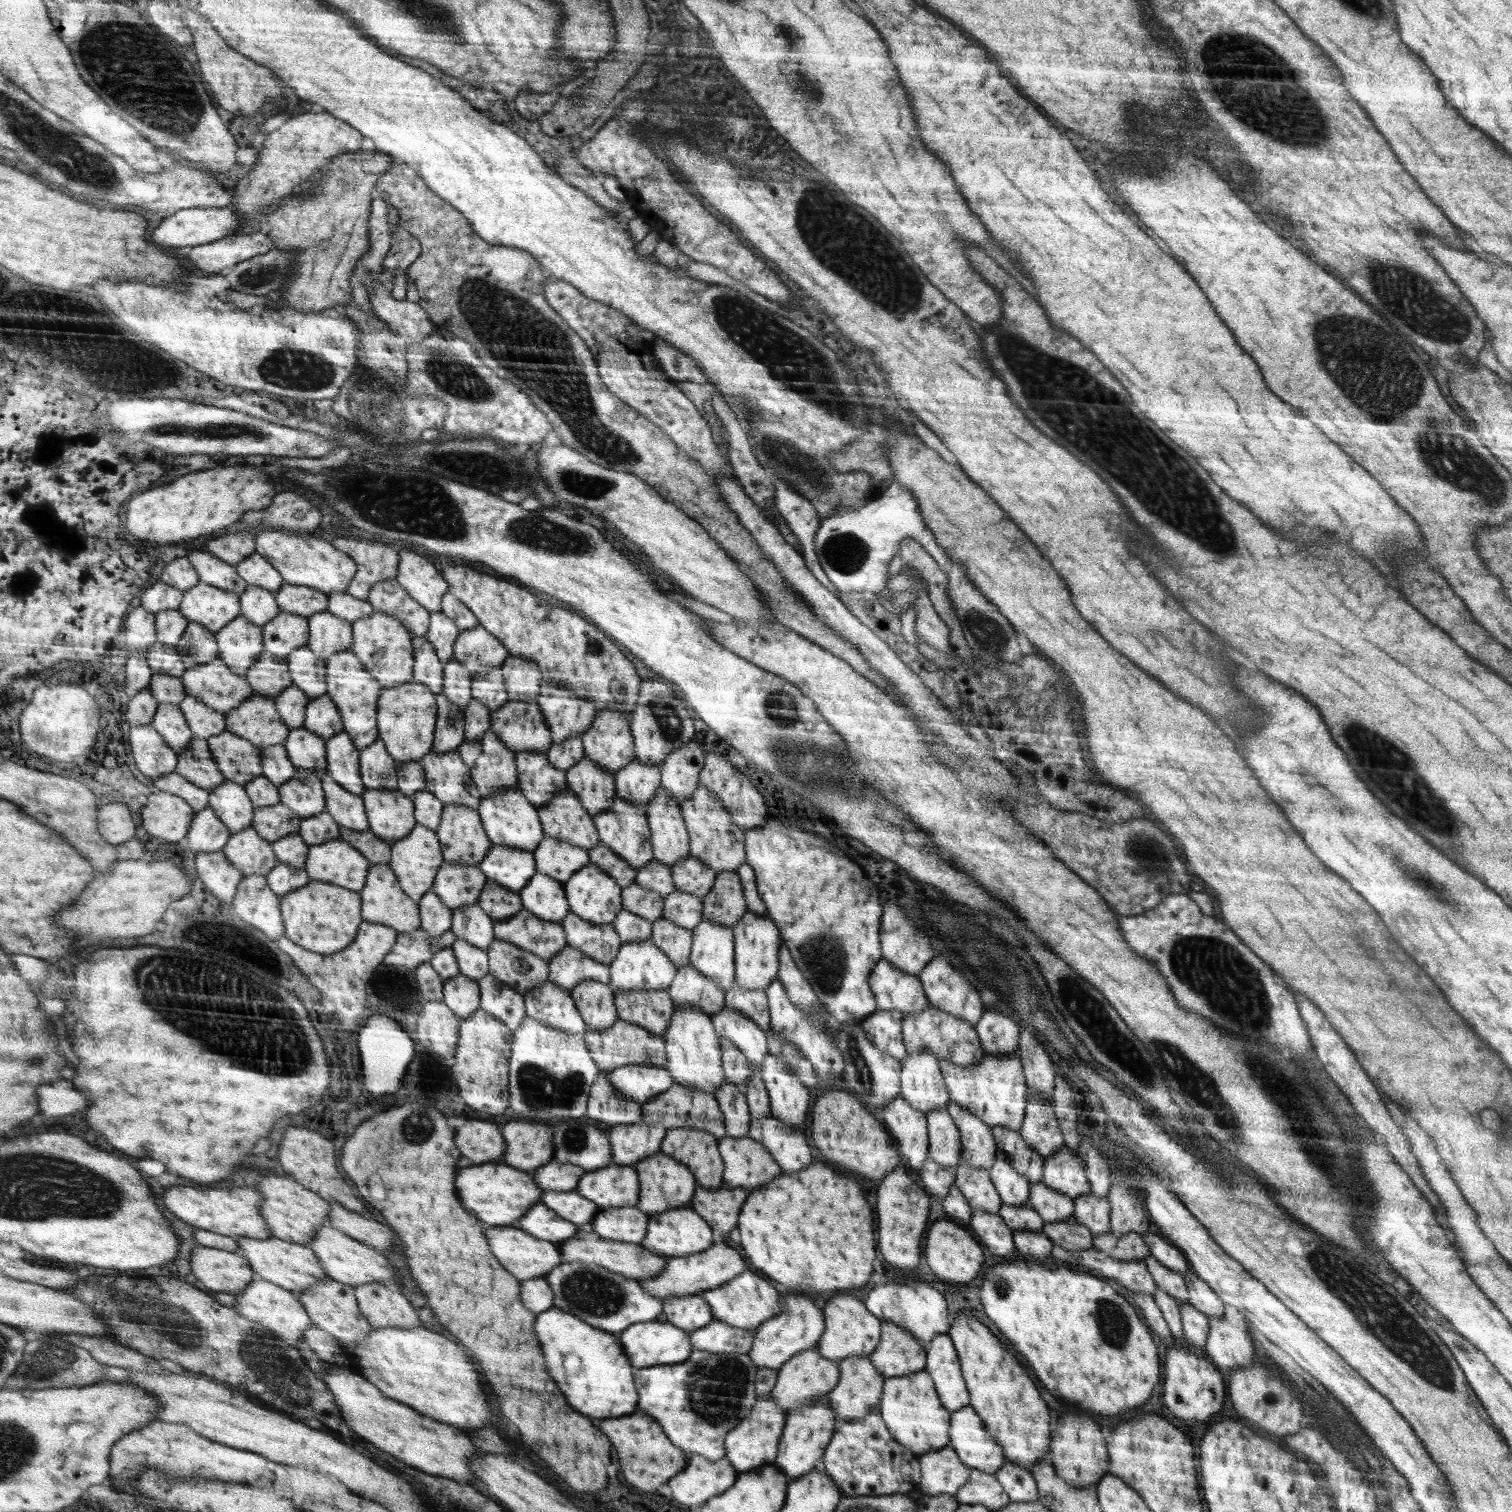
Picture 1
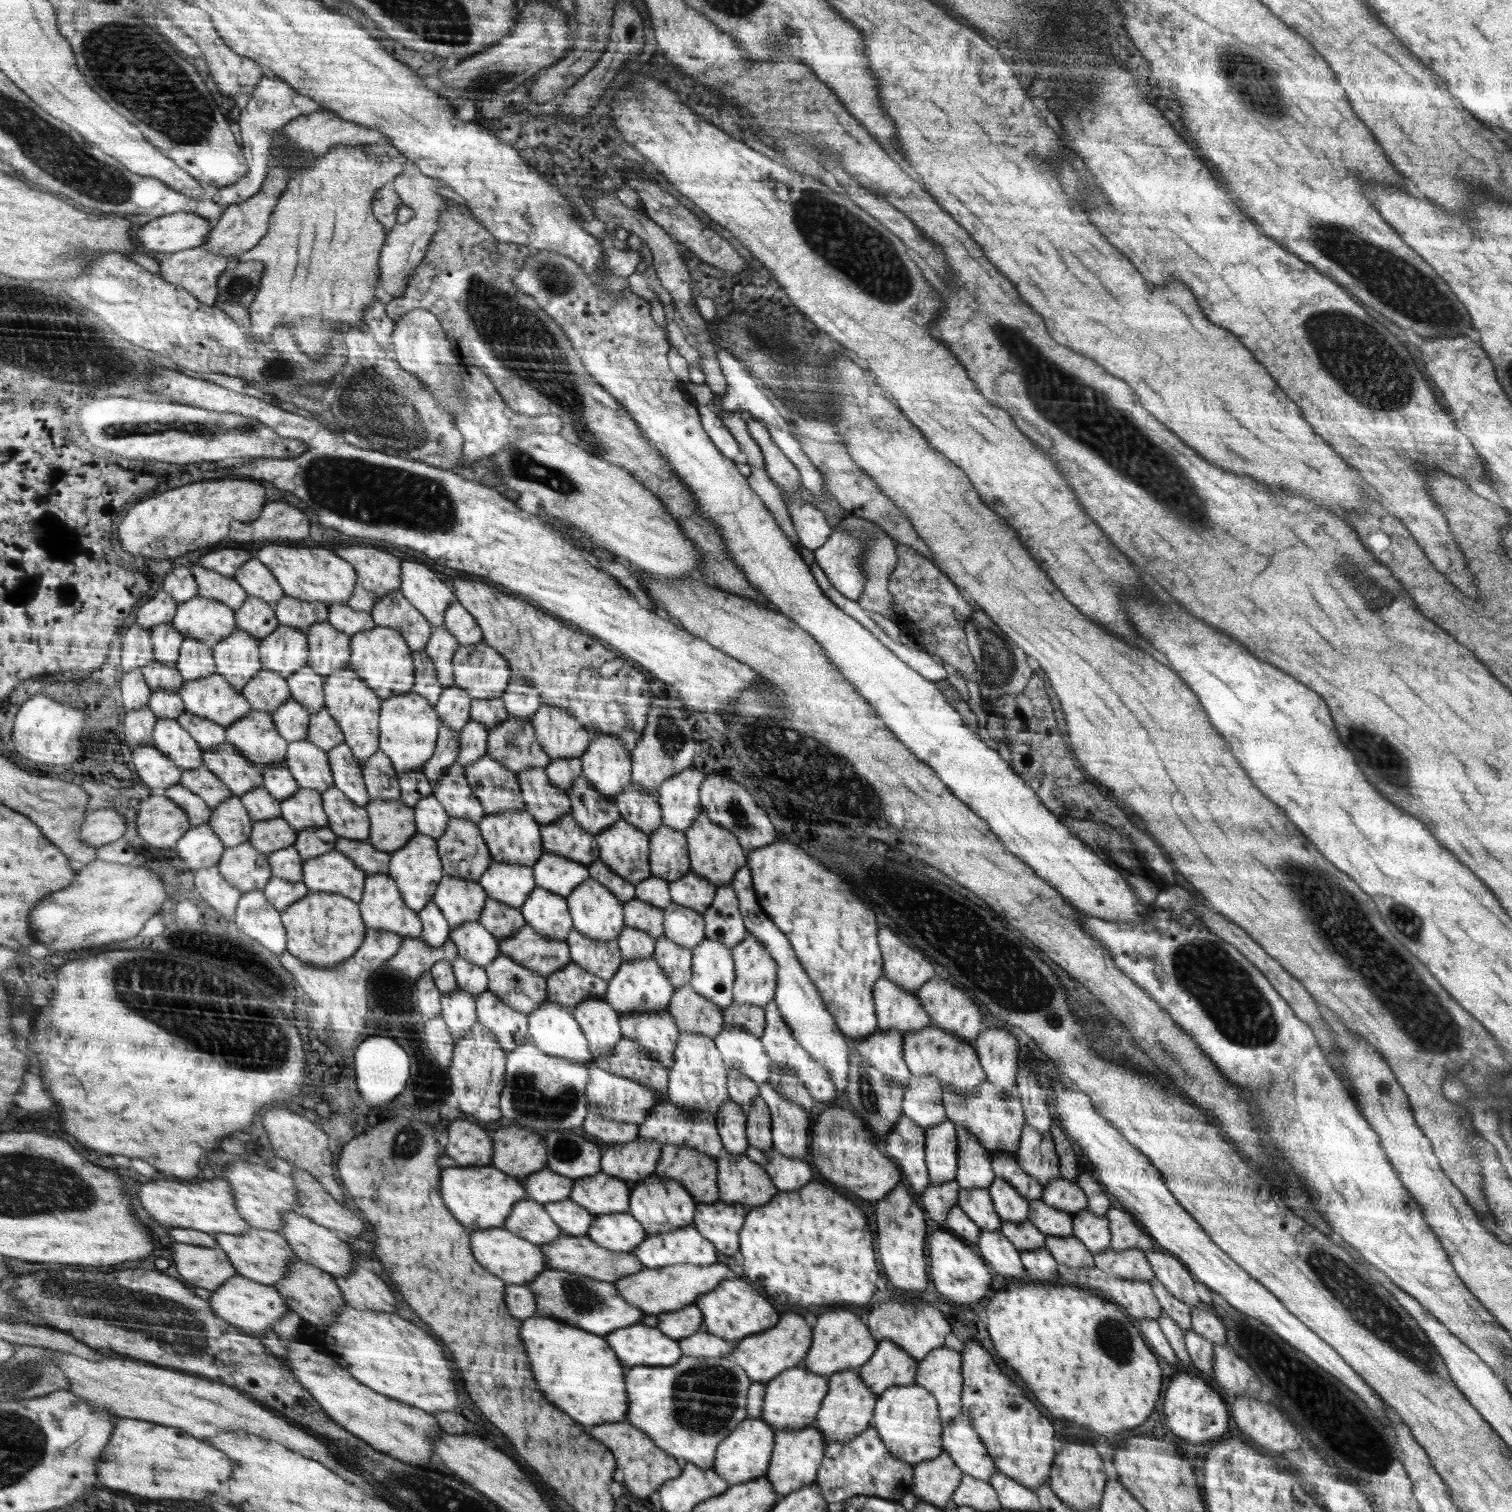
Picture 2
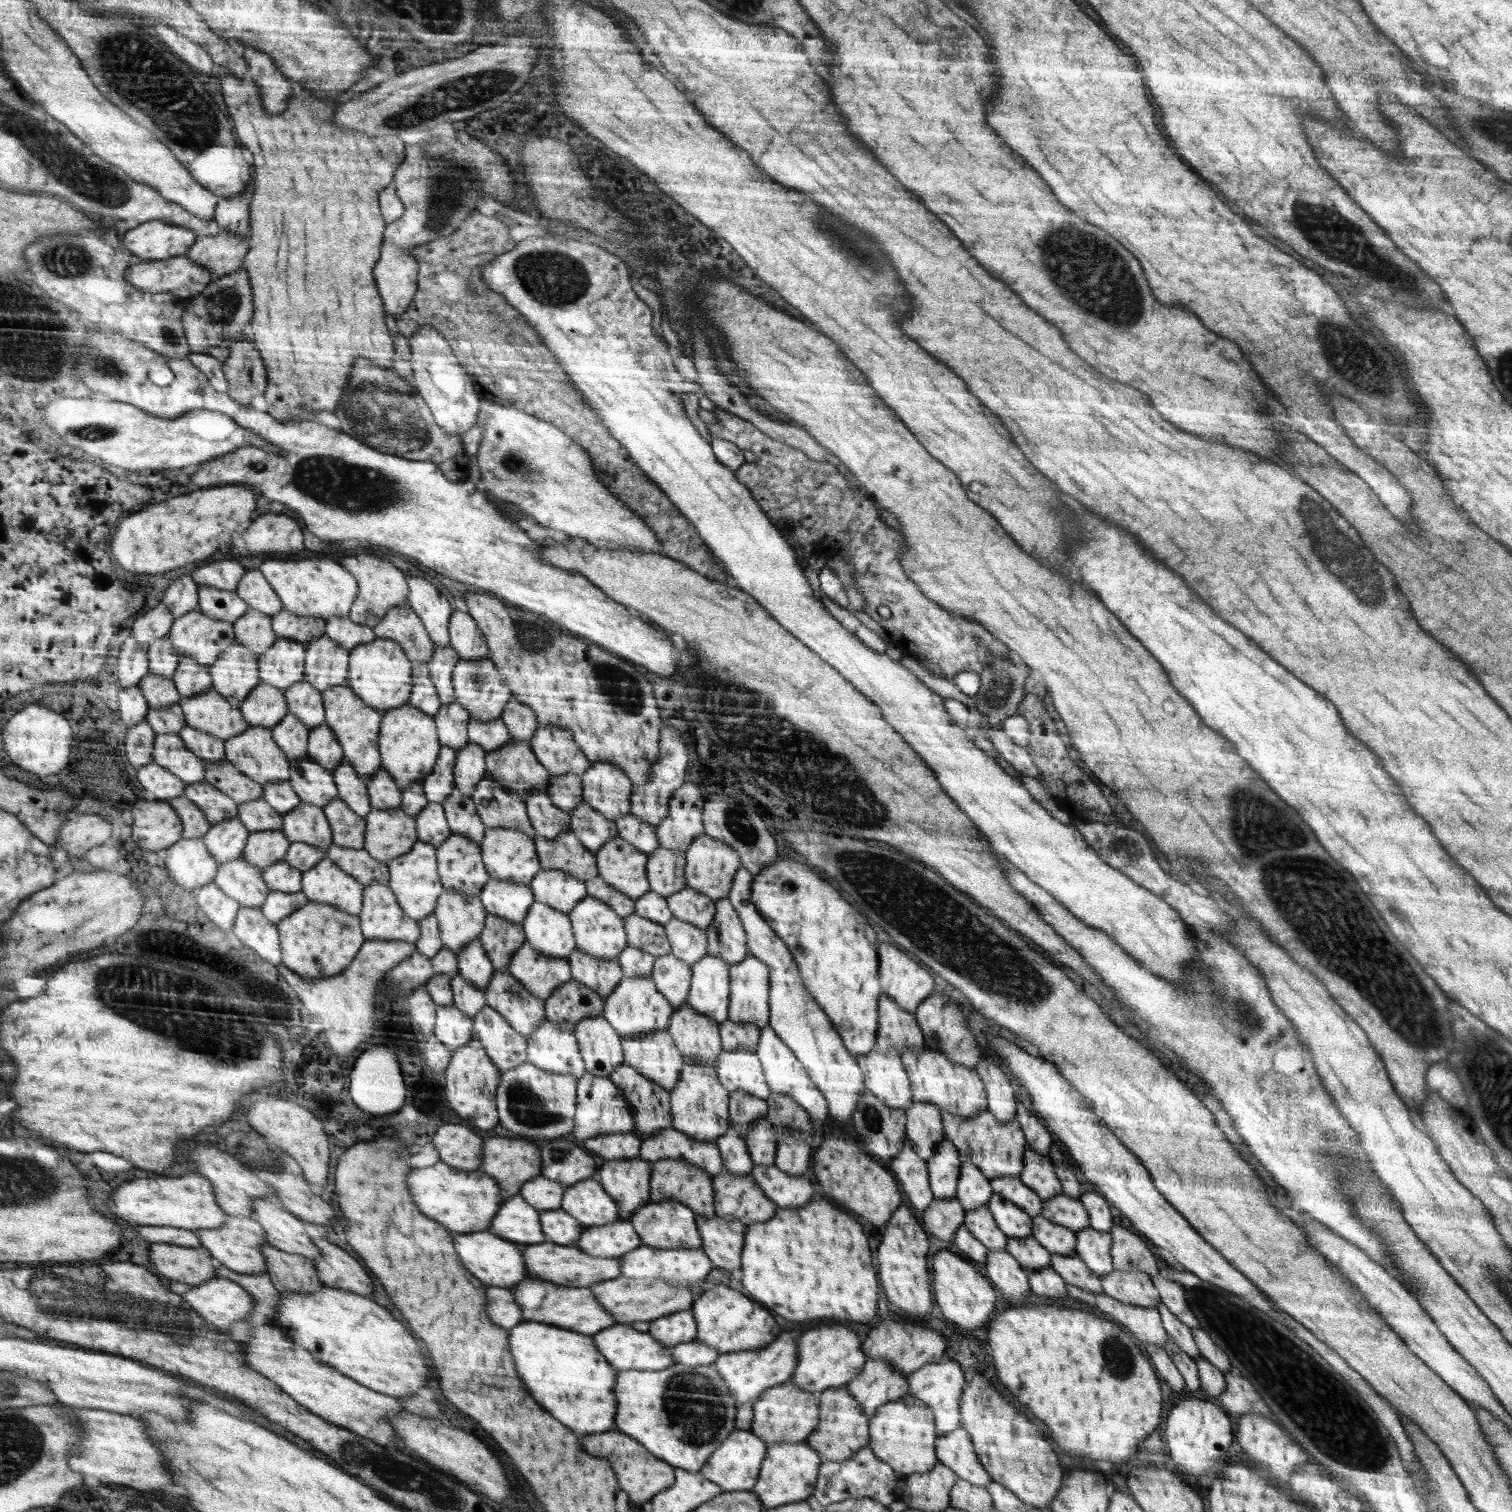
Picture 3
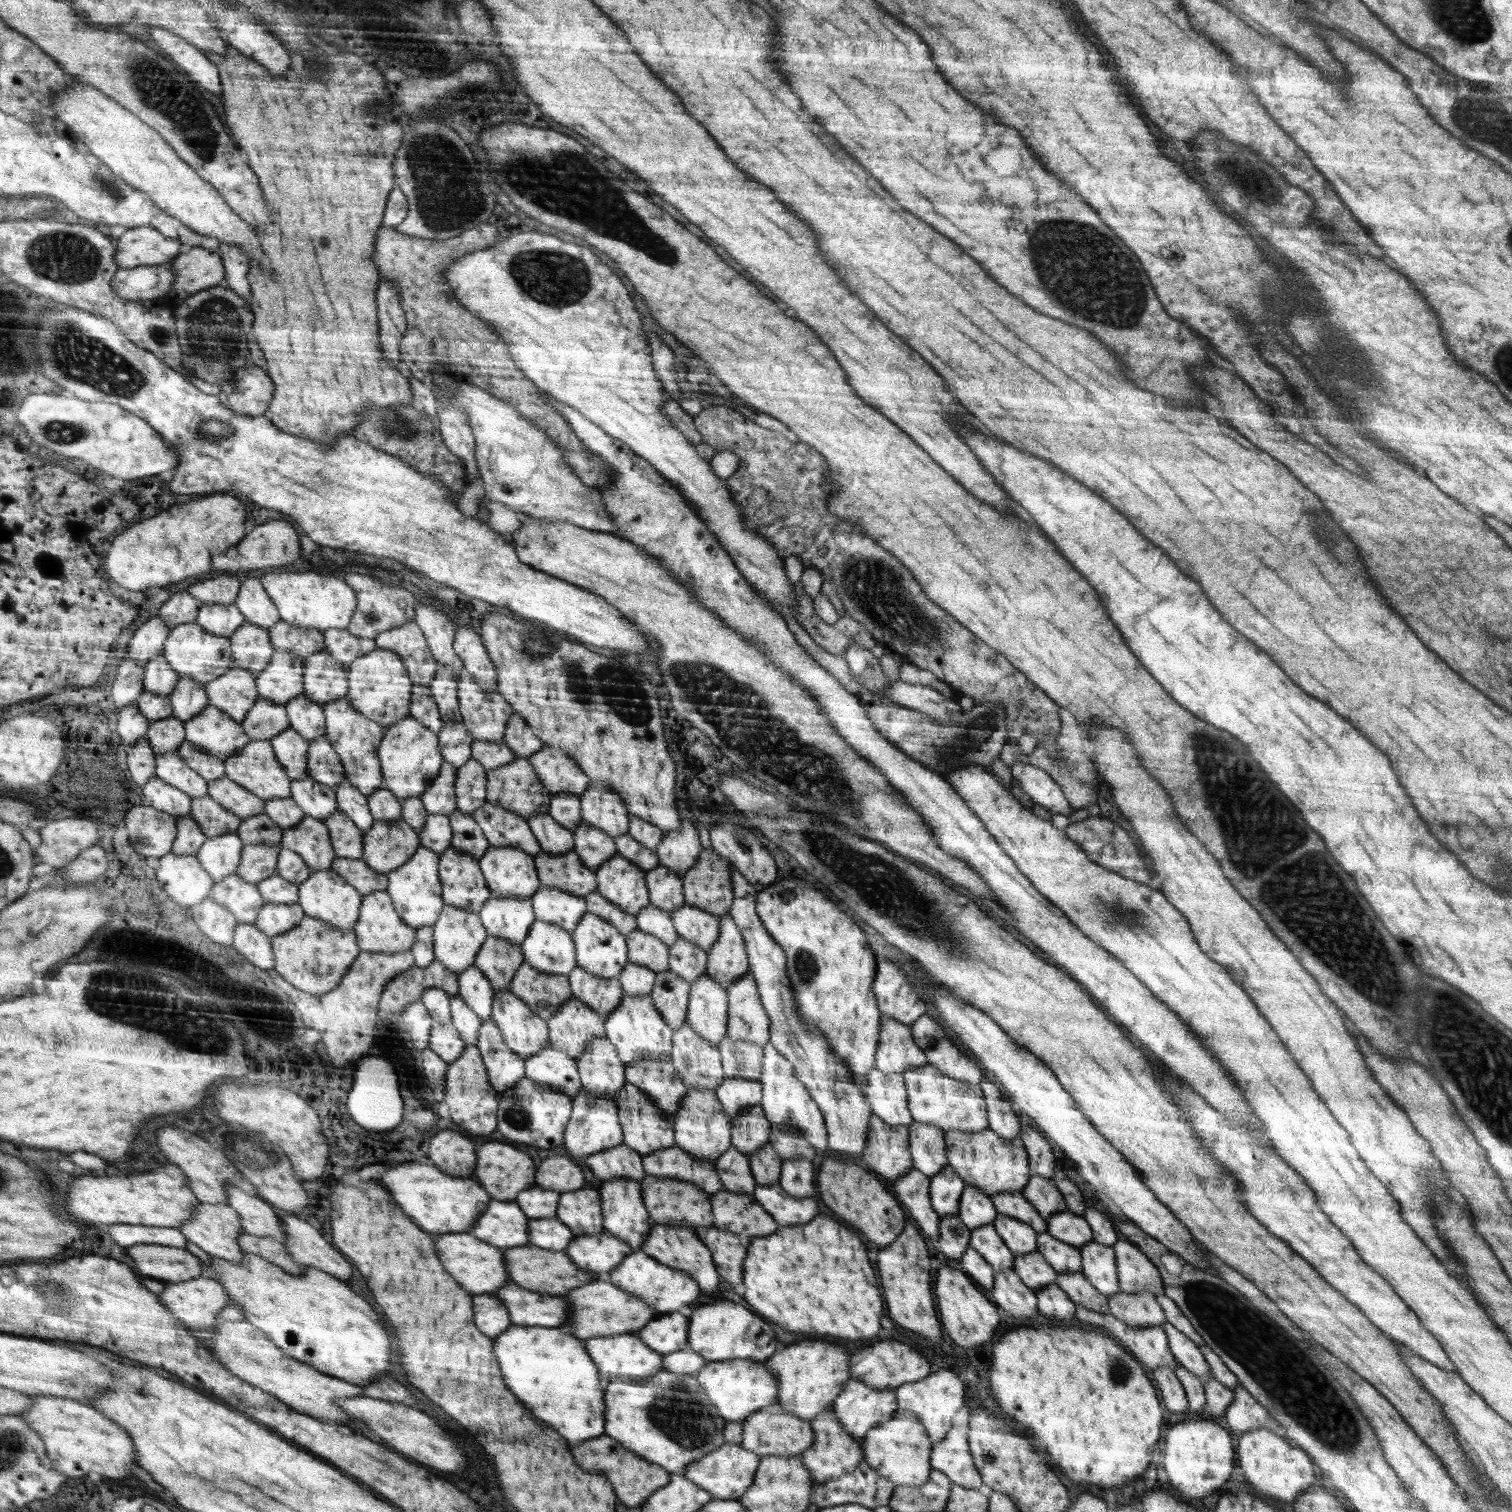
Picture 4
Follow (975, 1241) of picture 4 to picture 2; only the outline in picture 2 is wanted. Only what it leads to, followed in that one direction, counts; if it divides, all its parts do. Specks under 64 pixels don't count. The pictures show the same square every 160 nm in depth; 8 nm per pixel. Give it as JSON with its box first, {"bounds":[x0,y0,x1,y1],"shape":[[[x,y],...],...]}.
{"bounds":[958,1189,1003,1230],"shape":[[[960,1189],[958,1204],[980,1230],[1001,1230],[1003,1220],[994,1208],[988,1189]]]}

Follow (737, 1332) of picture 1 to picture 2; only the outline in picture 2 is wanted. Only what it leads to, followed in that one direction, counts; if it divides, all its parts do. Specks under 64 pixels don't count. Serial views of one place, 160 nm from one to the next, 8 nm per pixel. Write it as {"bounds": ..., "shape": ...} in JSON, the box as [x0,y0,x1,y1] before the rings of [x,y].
{"bounds":[679,1330,737,1358],"shape":[[[705,1330],[696,1332],[688,1338],[679,1340],[683,1356],[695,1356],[704,1358],[727,1358],[731,1357],[732,1351],[737,1346],[737,1341],[729,1341],[712,1336]]]}

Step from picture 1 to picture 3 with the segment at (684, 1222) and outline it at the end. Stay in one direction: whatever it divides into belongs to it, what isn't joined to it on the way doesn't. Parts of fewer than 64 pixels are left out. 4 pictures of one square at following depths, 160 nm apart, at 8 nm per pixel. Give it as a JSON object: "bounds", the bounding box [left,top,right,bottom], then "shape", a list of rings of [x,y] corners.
{"bounds":[619,1244,714,1286],"shape":[[[641,1244],[638,1249],[619,1257],[622,1272],[620,1277],[631,1279],[656,1279],[669,1283],[682,1283],[684,1286],[698,1285],[706,1279],[714,1263],[703,1249],[663,1249]]]}

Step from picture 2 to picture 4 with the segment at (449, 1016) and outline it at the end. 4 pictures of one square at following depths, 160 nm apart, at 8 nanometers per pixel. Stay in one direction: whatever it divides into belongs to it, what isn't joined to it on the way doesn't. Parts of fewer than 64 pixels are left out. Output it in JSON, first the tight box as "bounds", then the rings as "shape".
{"bounds":[428,1022,465,1065],"shape":[[[452,1022],[432,1024],[428,1047],[441,1056],[448,1065],[465,1051],[465,1045]]]}

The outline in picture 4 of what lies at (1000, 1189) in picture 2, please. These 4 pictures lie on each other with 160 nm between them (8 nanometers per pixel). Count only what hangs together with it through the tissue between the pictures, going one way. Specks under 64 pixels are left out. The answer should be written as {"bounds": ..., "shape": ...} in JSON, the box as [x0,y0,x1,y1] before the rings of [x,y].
{"bounds":[994,1214,1037,1257],"shape":[[[997,1214],[994,1228],[1014,1257],[1037,1250],[1037,1232],[1029,1224],[1005,1214]]]}

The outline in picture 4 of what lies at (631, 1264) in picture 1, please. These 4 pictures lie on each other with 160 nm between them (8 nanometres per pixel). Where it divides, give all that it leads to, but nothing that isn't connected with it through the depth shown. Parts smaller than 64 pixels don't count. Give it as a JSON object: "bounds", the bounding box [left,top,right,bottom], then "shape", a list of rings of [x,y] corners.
{"bounds":[503,1244,602,1296],"shape":[[[526,1244],[504,1249],[503,1257],[506,1259],[509,1282],[531,1291],[537,1291],[540,1294],[564,1296],[572,1289],[587,1285],[589,1282],[602,1277],[600,1274],[597,1276],[596,1273],[582,1270],[576,1266],[576,1263],[572,1262],[564,1250],[548,1250]]]}

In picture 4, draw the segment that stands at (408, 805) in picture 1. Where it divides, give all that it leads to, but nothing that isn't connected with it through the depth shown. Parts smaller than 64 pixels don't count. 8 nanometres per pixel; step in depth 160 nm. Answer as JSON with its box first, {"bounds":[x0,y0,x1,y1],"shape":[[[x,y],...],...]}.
{"bounds":[362,820,418,873],"shape":[[[377,820],[368,832],[363,834],[363,858],[362,860],[376,872],[388,873],[408,862],[418,849],[418,834],[414,827],[408,826],[406,822],[380,822]]]}

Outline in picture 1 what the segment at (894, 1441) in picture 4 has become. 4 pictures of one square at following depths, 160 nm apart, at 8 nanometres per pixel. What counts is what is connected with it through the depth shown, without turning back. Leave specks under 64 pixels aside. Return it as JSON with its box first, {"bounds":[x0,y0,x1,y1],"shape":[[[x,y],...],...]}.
{"bounds":[877,1369,953,1455],"shape":[[[925,1369],[906,1377],[887,1378],[883,1385],[882,1400],[877,1407],[882,1412],[892,1438],[913,1453],[922,1455],[950,1444],[953,1414],[943,1405],[935,1389],[934,1379],[926,1374]]]}

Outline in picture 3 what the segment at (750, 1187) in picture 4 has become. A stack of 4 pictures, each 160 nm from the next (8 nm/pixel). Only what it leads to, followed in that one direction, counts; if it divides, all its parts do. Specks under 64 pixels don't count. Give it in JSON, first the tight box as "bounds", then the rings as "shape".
{"bounds":[716,1124,754,1177],"shape":[[[730,1124],[728,1130],[716,1140],[726,1172],[739,1177],[750,1175],[754,1165],[744,1139]]]}

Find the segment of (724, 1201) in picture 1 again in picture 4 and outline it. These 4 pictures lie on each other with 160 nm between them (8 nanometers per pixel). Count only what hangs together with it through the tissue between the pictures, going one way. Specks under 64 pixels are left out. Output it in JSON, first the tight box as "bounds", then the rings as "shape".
{"bounds":[700,1226,748,1287],"shape":[[[712,1226],[700,1233],[700,1240],[712,1251],[720,1276],[733,1287],[740,1283],[748,1249],[742,1239],[733,1232]]]}

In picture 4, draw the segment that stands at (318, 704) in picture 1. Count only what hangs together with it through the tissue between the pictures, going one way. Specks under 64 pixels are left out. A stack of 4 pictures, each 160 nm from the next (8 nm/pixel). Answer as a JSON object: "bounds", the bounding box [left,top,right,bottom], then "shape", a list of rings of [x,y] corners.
{"bounds":[307,734,346,790],"shape":[[[325,734],[309,742],[307,774],[317,783],[325,784],[334,790],[346,778],[339,754],[332,748]]]}

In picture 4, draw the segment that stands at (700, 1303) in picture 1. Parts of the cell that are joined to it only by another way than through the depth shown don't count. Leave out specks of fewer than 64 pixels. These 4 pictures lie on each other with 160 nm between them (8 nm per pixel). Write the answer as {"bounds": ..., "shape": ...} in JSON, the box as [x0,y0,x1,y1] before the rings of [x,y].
{"bounds":[639,1311,690,1355],"shape":[[[676,1311],[655,1317],[639,1331],[639,1338],[652,1350],[663,1355],[670,1354],[688,1347],[690,1319]]]}

